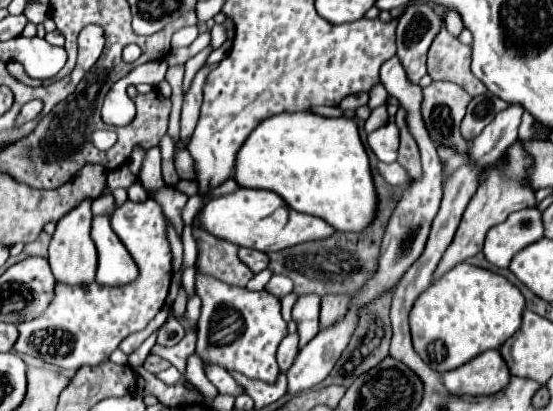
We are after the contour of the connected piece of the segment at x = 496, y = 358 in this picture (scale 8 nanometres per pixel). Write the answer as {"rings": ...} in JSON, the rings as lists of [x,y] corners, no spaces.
{"rings":[[[485,351],[459,369],[443,373],[443,383],[453,395],[495,395],[509,385],[511,373],[499,351]]]}

